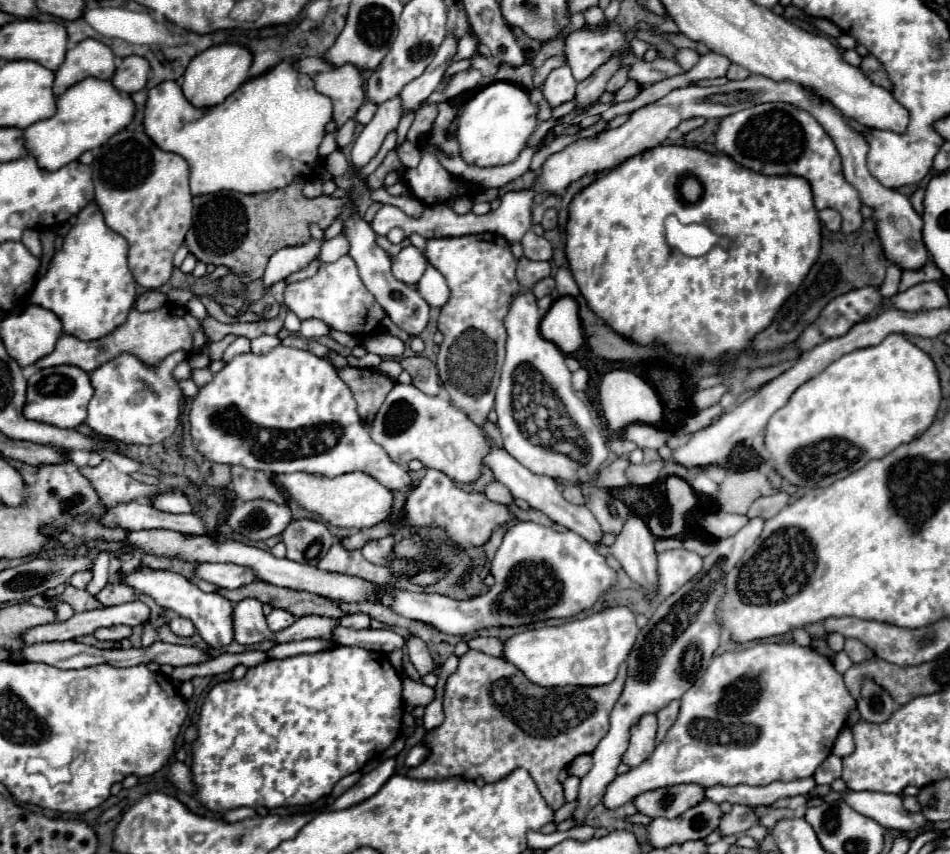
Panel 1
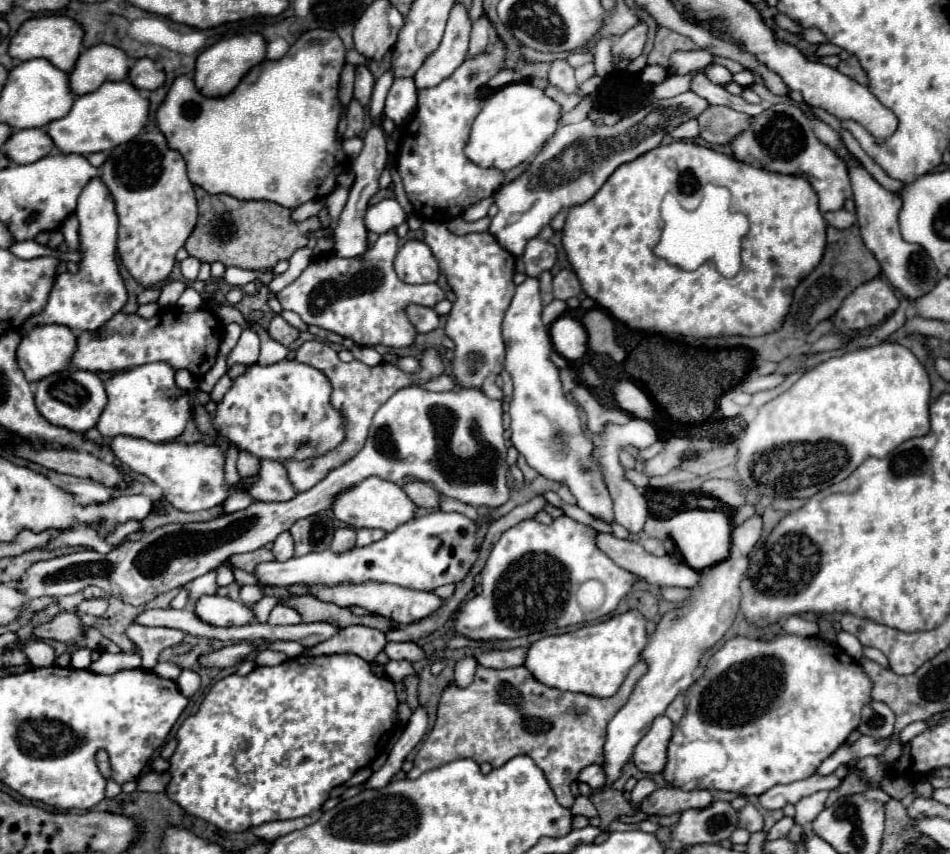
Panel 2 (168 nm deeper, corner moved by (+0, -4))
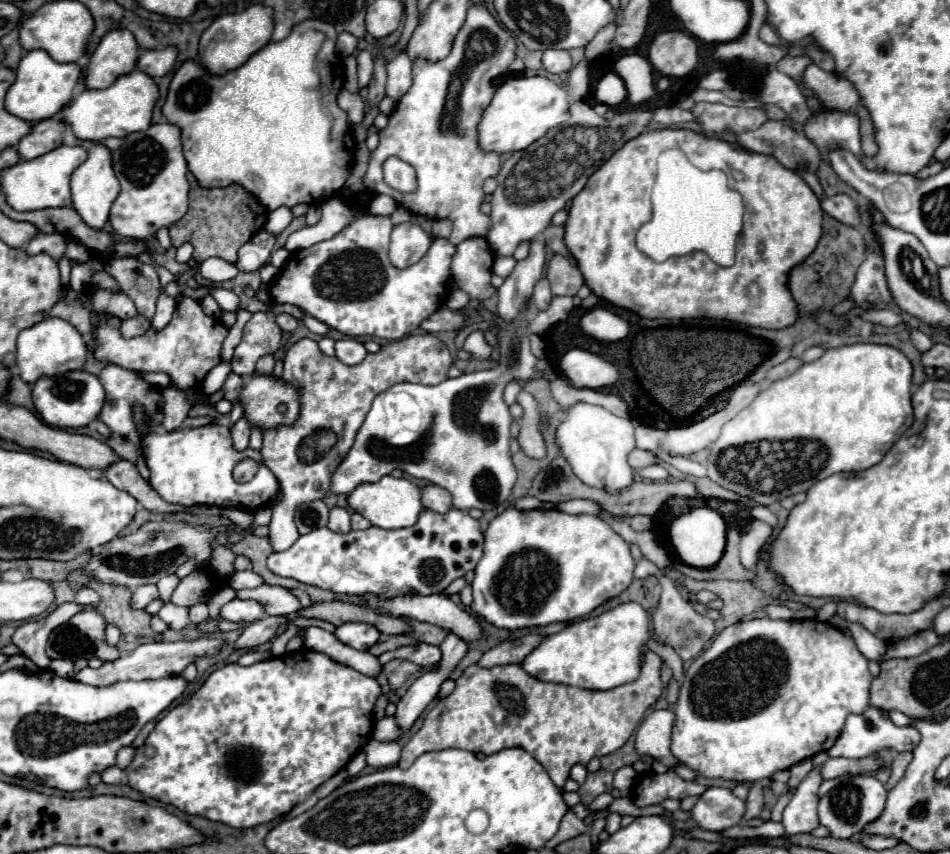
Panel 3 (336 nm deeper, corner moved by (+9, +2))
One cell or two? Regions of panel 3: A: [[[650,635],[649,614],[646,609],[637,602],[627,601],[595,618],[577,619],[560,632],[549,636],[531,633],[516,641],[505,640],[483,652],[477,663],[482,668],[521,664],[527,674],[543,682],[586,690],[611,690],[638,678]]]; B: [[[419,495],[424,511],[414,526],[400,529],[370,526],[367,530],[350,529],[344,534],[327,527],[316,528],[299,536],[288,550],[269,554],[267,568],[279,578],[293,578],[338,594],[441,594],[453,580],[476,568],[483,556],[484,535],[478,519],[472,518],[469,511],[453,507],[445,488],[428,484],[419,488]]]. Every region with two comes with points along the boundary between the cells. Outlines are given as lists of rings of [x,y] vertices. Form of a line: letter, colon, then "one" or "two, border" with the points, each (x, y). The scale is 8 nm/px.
A: two, border (543, 637), (523, 658), (521, 663)
B: two, border (452, 507), (445, 512), (424, 509)

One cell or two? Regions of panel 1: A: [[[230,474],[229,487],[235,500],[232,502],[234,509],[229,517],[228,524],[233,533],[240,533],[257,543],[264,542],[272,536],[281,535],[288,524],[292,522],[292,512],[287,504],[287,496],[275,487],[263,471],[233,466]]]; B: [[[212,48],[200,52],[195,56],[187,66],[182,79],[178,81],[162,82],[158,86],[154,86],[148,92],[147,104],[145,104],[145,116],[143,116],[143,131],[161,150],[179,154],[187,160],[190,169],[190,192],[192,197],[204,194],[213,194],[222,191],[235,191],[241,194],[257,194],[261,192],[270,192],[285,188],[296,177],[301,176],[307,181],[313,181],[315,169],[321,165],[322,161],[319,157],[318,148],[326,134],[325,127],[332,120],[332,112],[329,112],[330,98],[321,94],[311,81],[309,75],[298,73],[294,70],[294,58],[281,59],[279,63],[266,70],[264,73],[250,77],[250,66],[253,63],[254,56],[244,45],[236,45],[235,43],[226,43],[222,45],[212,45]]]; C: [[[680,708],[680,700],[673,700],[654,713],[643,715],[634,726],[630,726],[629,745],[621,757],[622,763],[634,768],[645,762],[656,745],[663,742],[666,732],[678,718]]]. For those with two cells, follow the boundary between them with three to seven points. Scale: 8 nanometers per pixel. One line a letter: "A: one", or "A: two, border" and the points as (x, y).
A: two, border (235, 499), (244, 501), (265, 499), (280, 504), (286, 503)
B: two, border (250, 78), (221, 103), (200, 108), (193, 106), (184, 97), (179, 82)
C: two, border (654, 713), (657, 722), (654, 740), (656, 744)

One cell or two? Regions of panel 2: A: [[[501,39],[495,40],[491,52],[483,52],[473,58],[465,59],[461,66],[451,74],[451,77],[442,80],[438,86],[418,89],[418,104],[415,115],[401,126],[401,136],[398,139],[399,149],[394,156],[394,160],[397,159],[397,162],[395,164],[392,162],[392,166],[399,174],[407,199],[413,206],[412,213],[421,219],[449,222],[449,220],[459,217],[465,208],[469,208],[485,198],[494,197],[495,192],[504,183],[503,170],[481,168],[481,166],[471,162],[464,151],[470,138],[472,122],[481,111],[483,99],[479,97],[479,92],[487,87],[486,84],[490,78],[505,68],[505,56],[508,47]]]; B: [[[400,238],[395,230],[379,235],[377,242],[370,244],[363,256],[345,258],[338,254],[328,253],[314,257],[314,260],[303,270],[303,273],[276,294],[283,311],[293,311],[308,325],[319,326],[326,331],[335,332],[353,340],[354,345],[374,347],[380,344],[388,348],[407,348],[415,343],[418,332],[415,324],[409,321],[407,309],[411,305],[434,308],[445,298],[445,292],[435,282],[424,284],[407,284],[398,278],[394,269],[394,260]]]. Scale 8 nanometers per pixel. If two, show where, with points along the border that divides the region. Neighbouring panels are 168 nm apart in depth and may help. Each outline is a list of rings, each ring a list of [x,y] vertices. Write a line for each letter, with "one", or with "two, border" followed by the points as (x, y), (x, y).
A: one
B: one

